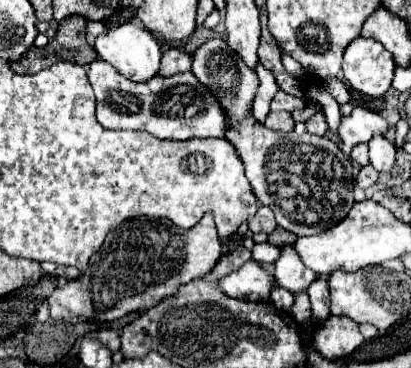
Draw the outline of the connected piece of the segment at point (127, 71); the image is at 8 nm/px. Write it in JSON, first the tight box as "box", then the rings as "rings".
{"box":[94,23,162,81],"rings":[[[124,23],[116,29],[110,29],[102,35],[98,35],[94,41],[94,49],[100,59],[108,61],[112,67],[116,67],[124,77],[128,77],[132,81],[148,81],[160,69],[162,51],[160,51],[158,41],[152,39],[150,31],[146,31],[144,27],[134,25],[134,23]]]}

